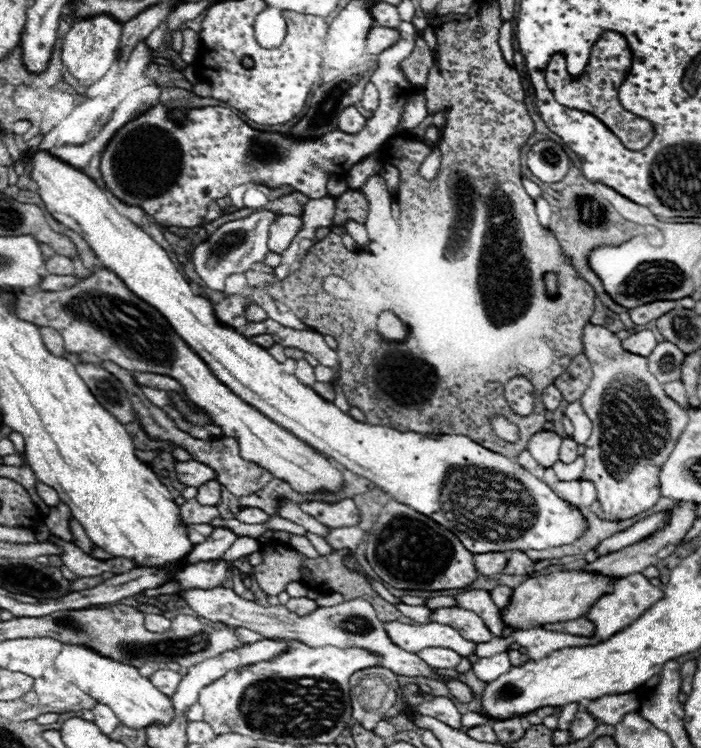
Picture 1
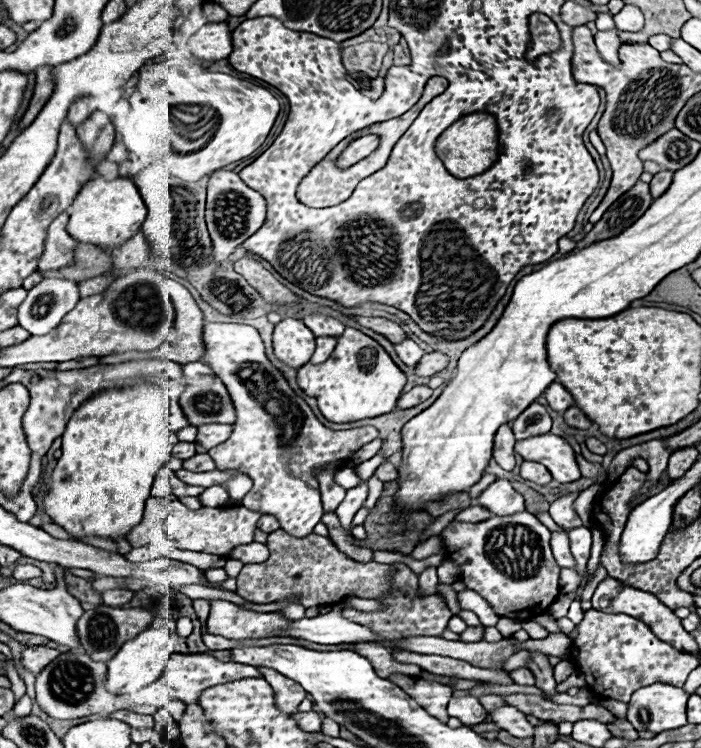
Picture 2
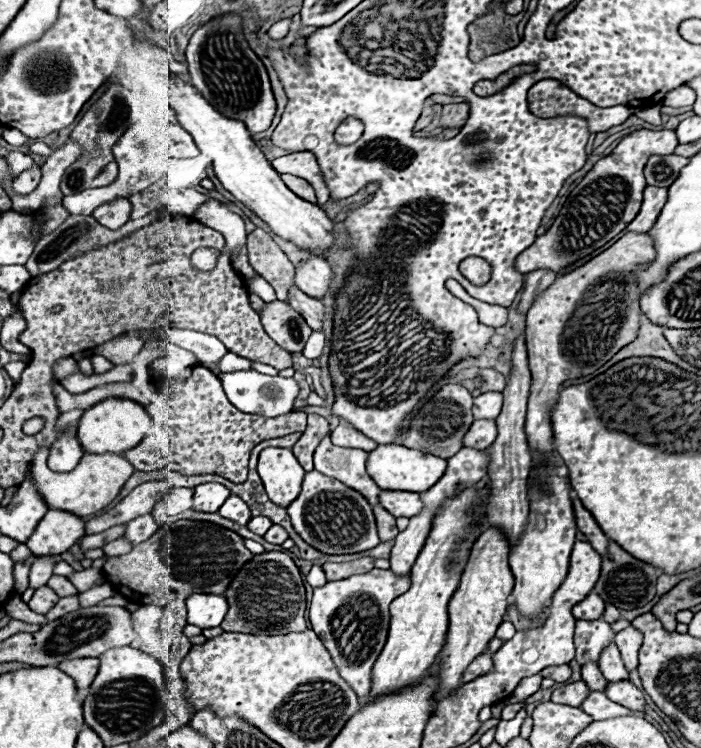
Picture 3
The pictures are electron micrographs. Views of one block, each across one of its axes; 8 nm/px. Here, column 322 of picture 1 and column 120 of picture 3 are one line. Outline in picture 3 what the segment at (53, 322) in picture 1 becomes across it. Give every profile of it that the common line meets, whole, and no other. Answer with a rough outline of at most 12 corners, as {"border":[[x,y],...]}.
{"border":[[84,454],[72,472],[40,464],[32,478],[48,510],[90,518],[134,472],[120,454]]}

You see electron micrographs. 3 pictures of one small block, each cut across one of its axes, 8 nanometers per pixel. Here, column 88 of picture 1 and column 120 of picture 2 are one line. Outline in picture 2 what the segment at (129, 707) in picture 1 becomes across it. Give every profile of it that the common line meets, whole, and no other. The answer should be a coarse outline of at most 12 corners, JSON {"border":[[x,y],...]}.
{"border":[[148,628],[108,660],[122,696],[160,678],[176,636]]}

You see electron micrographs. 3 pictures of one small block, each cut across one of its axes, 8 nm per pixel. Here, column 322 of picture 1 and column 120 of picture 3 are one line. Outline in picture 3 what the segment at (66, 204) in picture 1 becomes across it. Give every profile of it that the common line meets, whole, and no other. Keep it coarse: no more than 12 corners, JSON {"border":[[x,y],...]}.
{"border":[[108,398],[84,412],[86,454],[124,454],[144,440],[144,406]]}

